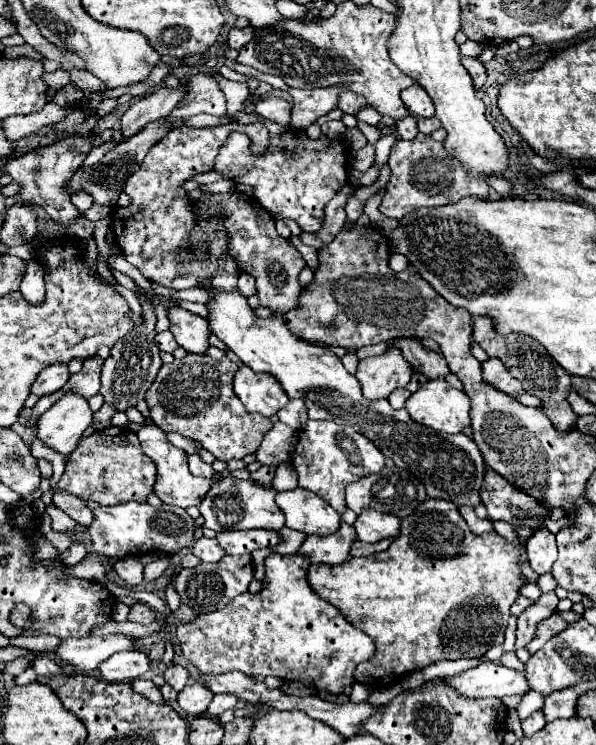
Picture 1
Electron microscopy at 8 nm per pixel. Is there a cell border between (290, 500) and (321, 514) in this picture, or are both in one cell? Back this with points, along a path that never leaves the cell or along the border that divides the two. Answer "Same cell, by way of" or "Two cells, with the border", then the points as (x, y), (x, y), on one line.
Same cell, by way of (306, 508)

